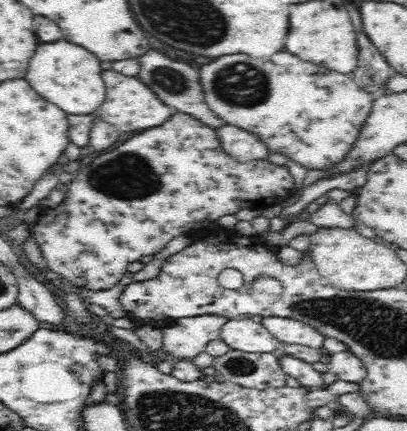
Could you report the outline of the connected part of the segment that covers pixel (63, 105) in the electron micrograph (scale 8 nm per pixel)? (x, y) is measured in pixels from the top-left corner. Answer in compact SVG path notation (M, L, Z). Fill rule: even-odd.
M34 16L35 33L43 45L37 46L37 53L28 62L26 76L29 87L46 103L53 104L67 116L89 117L99 109L105 99L105 85L101 81L100 61L85 53L77 45L61 39L61 29L45 17ZM59 41L59 43L53 43Z

